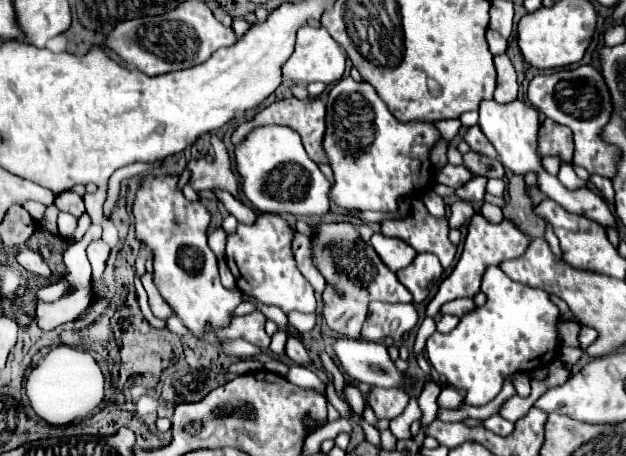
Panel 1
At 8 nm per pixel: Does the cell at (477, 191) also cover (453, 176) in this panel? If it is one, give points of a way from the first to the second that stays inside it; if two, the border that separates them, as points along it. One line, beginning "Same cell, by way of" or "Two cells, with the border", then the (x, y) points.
Two cells, with the border (455, 190), (457, 190), (459, 187), (462, 187), (463, 185), (466, 185), (467, 181), (470, 181), (474, 176)

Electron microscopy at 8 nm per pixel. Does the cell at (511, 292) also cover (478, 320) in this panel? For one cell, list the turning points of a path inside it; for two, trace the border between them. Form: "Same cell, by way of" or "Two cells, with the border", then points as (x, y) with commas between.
Same cell, by way of (500, 327), (478, 329)

